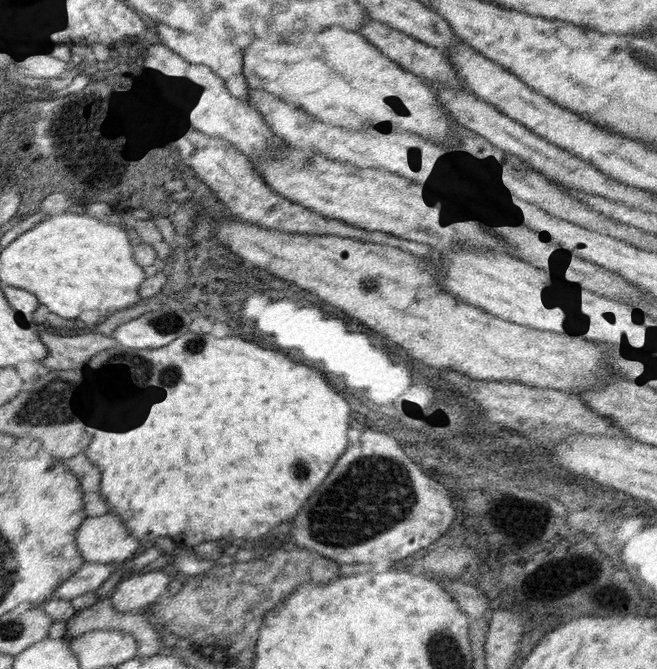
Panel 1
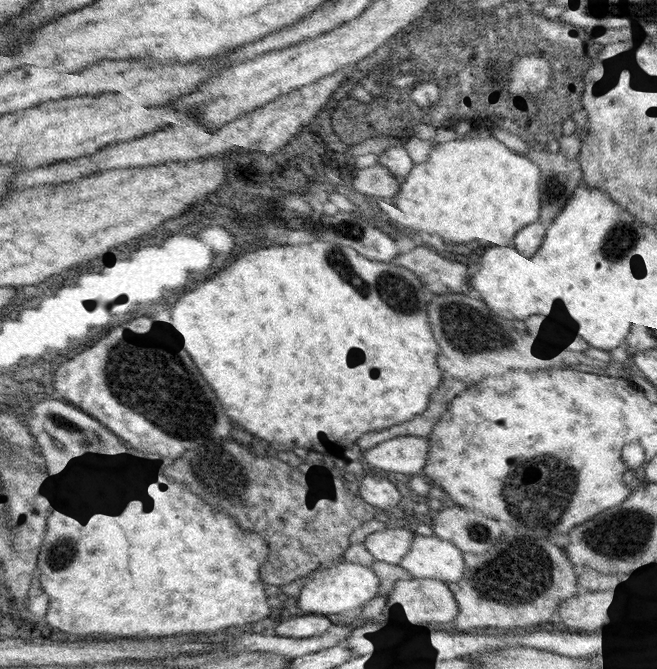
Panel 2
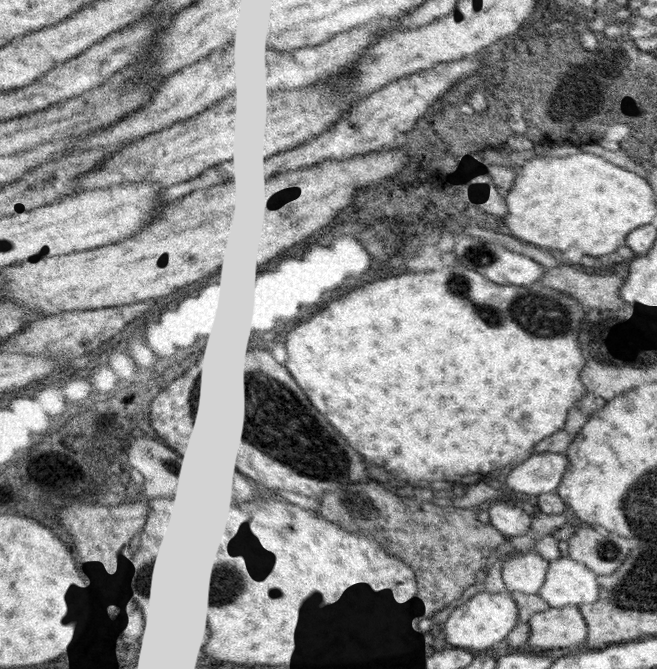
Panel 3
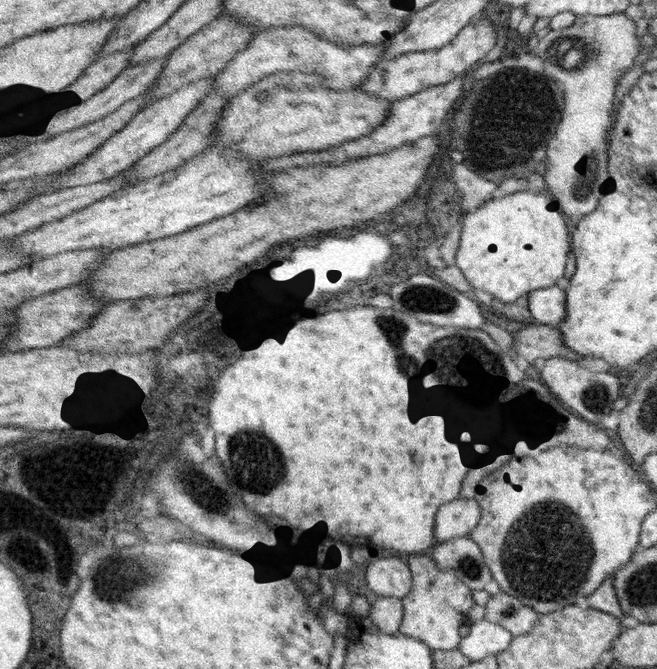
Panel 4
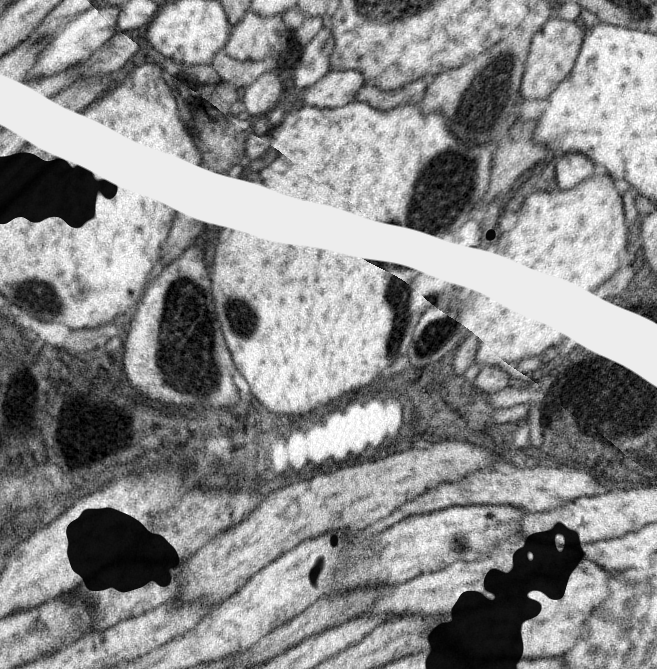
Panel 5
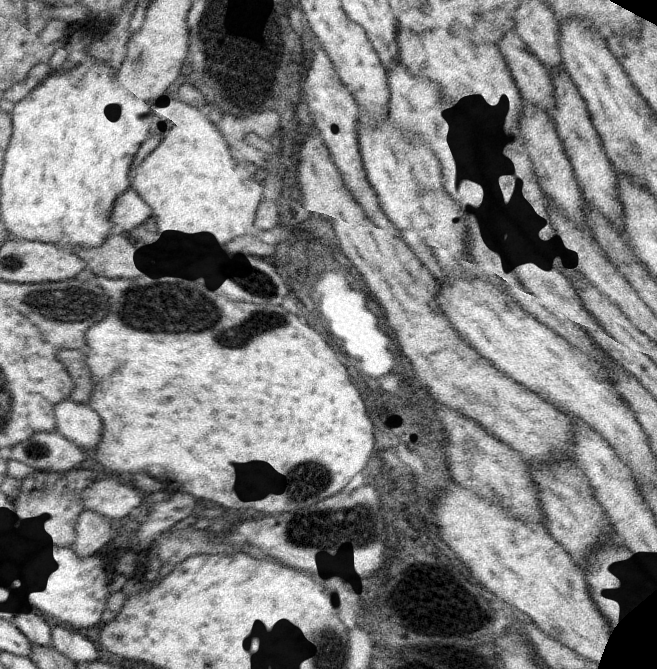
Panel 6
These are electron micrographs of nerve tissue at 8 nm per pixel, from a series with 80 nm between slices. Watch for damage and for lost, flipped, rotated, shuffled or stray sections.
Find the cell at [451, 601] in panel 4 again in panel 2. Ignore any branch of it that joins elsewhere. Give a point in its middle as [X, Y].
[390, 546]

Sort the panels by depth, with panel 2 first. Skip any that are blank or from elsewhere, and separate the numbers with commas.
2, 3, 1, 5, 6, 4

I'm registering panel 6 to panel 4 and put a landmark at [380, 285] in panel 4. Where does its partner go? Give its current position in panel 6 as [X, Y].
[296, 290]

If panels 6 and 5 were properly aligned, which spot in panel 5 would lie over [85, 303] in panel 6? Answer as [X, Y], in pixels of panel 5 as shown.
[484, 107]

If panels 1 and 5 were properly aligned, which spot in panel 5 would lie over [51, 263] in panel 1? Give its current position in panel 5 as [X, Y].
[573, 236]

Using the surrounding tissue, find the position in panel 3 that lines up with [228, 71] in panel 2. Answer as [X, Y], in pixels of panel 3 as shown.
[324, 64]

